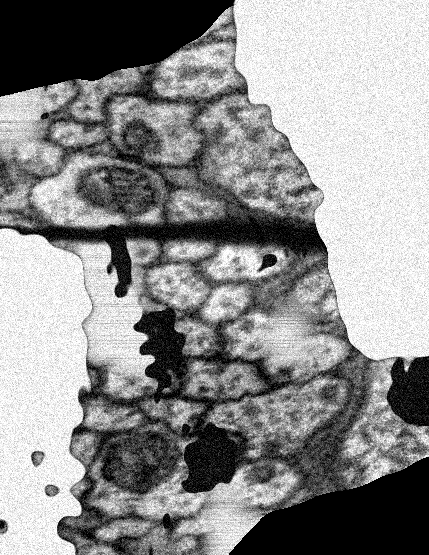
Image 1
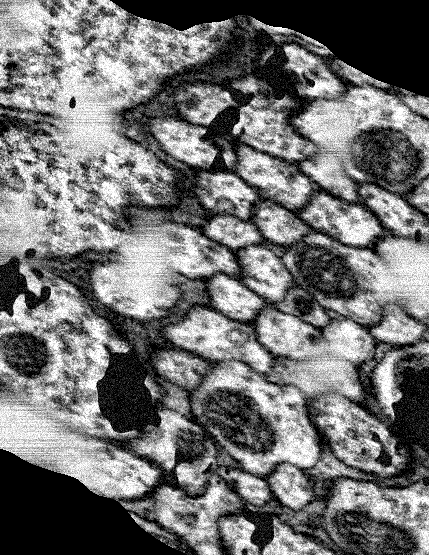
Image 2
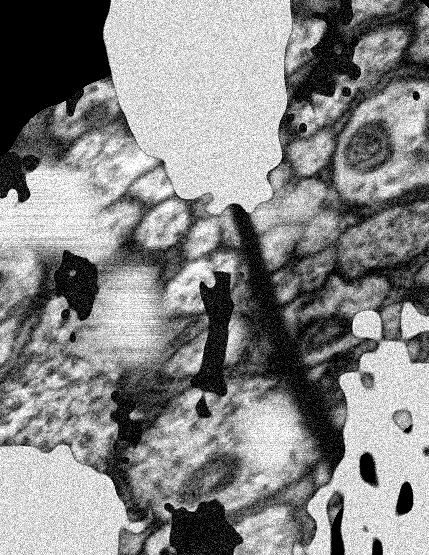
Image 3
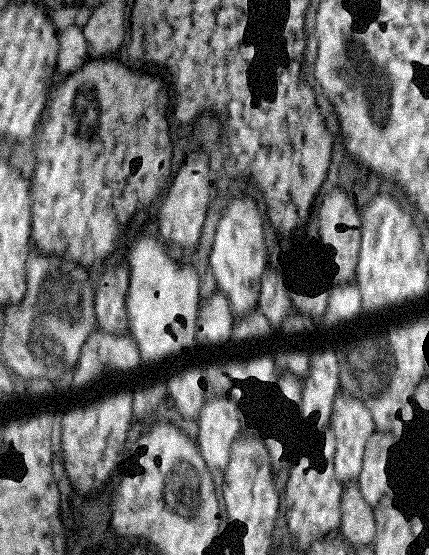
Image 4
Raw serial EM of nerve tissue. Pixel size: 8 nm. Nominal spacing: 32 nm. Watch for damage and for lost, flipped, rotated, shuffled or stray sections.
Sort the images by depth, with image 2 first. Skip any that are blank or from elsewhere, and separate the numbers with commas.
2, 1, 3, 4

